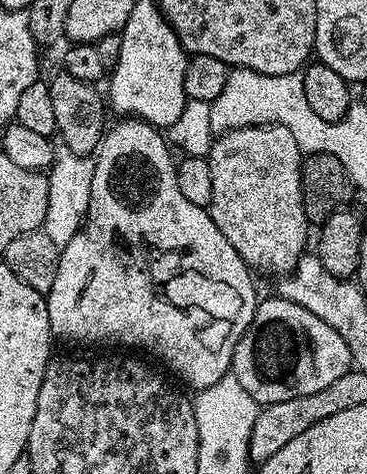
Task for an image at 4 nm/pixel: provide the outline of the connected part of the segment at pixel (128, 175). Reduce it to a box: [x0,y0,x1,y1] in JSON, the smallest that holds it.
[46,118,258,390]

